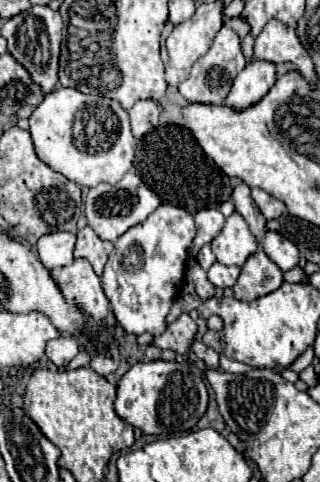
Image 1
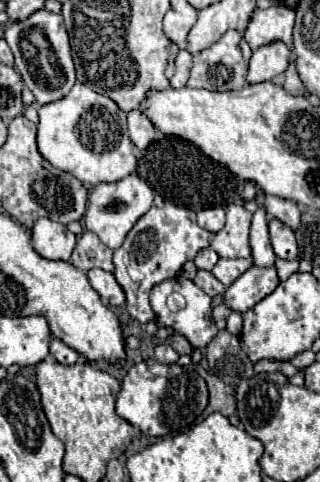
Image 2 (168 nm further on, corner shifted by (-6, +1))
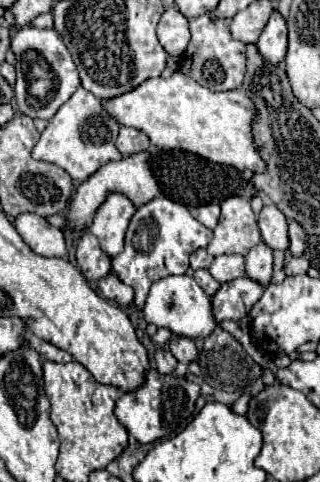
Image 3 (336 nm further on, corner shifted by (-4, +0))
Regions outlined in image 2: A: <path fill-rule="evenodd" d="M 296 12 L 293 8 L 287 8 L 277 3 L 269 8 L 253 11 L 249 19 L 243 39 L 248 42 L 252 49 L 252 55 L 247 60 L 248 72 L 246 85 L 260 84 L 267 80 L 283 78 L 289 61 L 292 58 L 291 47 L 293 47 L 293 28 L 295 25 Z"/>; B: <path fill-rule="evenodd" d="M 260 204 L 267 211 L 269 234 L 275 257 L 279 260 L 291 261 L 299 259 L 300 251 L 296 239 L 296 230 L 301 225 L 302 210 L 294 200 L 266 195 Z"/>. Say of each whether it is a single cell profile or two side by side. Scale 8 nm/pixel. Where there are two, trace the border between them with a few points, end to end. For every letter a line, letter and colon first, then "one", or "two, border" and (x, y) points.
A: two, border (290, 48), (282, 41), (276, 40), (261, 45), (252, 51)
B: two, border (269, 218), (271, 216), (275, 217), (295, 231)

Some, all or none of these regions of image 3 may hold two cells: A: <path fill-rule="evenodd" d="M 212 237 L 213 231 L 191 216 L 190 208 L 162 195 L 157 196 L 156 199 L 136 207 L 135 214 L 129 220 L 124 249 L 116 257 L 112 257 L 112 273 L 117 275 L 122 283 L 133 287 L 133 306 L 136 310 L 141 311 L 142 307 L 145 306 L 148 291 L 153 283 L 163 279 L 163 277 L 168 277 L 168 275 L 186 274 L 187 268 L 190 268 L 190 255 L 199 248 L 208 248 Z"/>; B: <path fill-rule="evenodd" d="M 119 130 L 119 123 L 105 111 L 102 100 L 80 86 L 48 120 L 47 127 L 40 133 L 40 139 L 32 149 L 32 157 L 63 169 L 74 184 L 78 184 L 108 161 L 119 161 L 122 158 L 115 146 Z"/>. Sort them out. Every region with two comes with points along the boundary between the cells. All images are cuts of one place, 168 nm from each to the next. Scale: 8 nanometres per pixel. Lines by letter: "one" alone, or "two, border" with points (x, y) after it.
A: one
B: one

